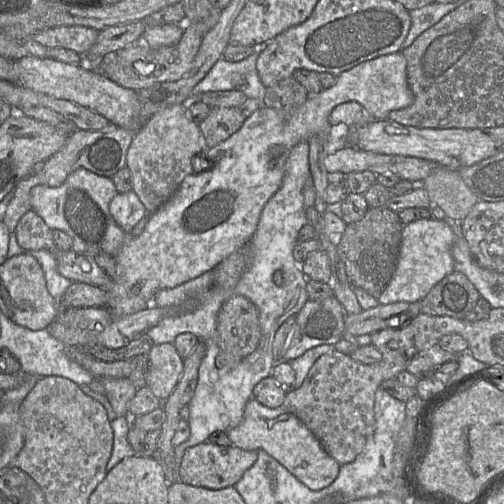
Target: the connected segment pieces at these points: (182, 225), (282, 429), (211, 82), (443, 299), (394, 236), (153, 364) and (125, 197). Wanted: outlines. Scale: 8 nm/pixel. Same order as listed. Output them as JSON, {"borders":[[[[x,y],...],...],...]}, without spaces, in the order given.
{"borders":[[[[402,52],[380,56],[342,72],[334,86],[310,96],[292,115],[262,106],[245,120],[237,132],[207,149],[208,169],[186,176],[173,196],[161,208],[149,214],[142,233],[136,237],[128,236],[115,255],[115,273],[106,289],[108,300],[105,307],[115,316],[139,312],[153,305],[153,298],[158,291],[177,287],[213,270],[222,260],[248,244],[256,232],[265,204],[282,184],[286,161],[296,144],[319,137],[326,156],[347,147],[345,132],[332,127],[329,116],[336,106],[350,101],[363,106],[375,120],[385,120],[391,111],[411,105],[413,95],[408,85],[407,61]]],[[[254,397],[246,403],[241,422],[227,431],[232,445],[244,450],[262,449],[284,466],[310,490],[328,487],[338,476],[341,465],[331,457],[320,441],[292,412],[282,406],[269,408]]],[[[262,47],[251,56],[239,62],[229,62],[220,58],[209,73],[194,87],[193,97],[206,92],[238,90],[248,99],[263,101],[266,87],[262,84],[256,63]]],[[[453,271],[420,300],[420,311],[429,315],[464,319],[480,297],[479,291],[466,275]]],[[[386,207],[369,208],[362,219],[347,224],[344,233],[337,238],[337,252],[352,286],[379,297],[394,273],[403,227],[398,213]]],[[[173,343],[153,345],[146,355],[146,387],[160,400],[166,400],[176,387],[182,372],[183,358]]],[[[133,190],[115,195],[109,204],[109,211],[126,234],[129,234],[139,221],[148,214]]]]}

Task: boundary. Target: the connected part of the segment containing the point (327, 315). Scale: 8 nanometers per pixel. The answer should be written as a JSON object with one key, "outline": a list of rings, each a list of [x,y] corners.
{"outline":[[[334,295],[320,300],[308,299],[301,310],[295,315],[295,329],[287,342],[282,360],[291,361],[296,359],[307,350],[316,346],[334,345],[344,337],[346,315],[343,306]]]}

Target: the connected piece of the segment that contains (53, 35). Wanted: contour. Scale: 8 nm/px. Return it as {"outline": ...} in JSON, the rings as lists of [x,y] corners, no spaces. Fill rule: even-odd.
{"outline":[[[61,26],[40,31],[30,39],[48,48],[65,48],[84,55],[95,43],[98,32],[87,26]]]}

